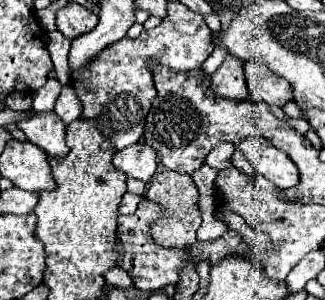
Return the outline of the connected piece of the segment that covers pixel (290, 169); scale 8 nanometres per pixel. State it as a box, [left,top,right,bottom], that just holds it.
[237,137,299,189]

